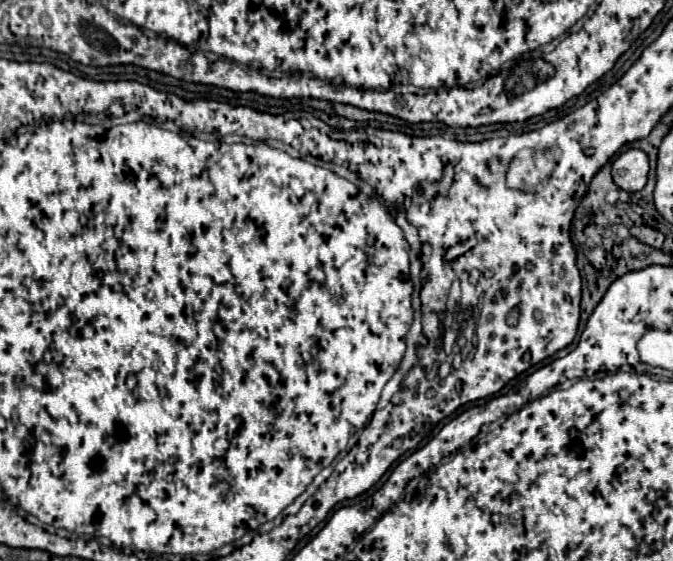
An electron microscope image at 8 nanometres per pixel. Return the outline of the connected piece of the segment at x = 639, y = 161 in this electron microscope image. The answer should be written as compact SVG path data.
M627 149L613 161L613 181L629 193L641 191L647 183L649 157L641 149Z

